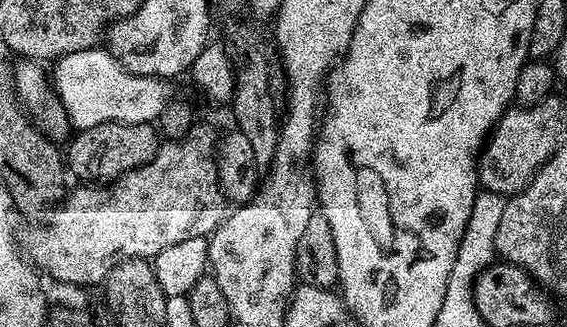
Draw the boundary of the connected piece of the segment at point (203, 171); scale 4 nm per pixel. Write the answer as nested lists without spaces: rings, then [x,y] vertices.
[[[194,122],[189,132],[183,139],[174,139],[165,141],[158,146],[157,156],[147,165],[136,167],[134,171],[129,171],[125,175],[120,175],[114,183],[106,183],[104,185],[77,185],[77,188],[70,190],[66,194],[60,205],[54,206],[52,210],[44,216],[45,224],[38,229],[33,235],[33,240],[29,243],[28,254],[31,256],[32,262],[36,264],[42,272],[46,271],[53,279],[58,279],[61,283],[74,283],[77,287],[89,287],[92,283],[97,285],[104,284],[109,271],[115,269],[115,265],[119,265],[125,259],[143,259],[148,260],[154,255],[158,255],[163,249],[168,249],[171,245],[179,245],[179,241],[187,241],[191,237],[210,236],[214,229],[221,224],[222,219],[227,214],[227,200],[221,192],[221,186],[217,180],[217,145],[219,142],[218,132],[213,132],[213,127],[209,123]]]

